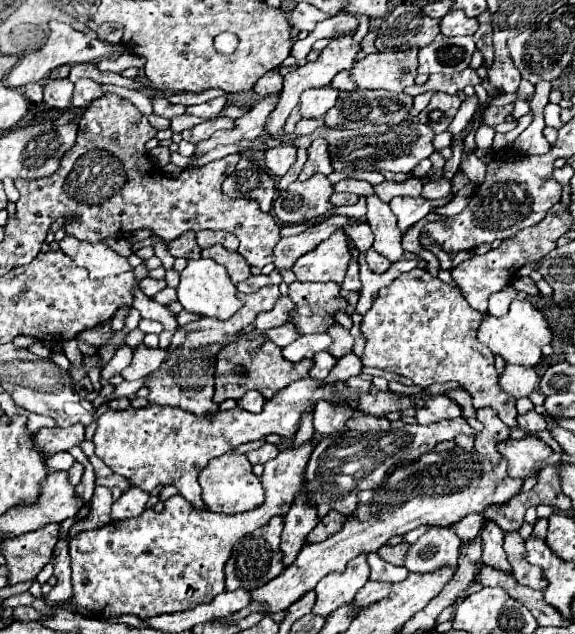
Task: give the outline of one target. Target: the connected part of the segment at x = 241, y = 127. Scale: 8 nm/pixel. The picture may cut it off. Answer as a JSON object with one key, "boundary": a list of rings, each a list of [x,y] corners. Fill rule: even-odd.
{"boundary":[[[273,94],[273,96],[265,96],[263,100],[259,100],[257,104],[253,104],[247,114],[239,116],[239,118],[235,120],[235,126],[233,126],[231,130],[219,130],[219,132],[215,132],[209,140],[199,142],[199,144],[197,144],[197,150],[195,150],[195,154],[193,154],[191,158],[185,158],[185,156],[181,156],[179,152],[173,152],[173,154],[171,154],[171,164],[179,166],[179,168],[185,168],[189,162],[193,162],[195,158],[203,156],[205,152],[213,150],[213,148],[219,146],[219,144],[235,144],[235,142],[239,142],[239,140],[243,140],[243,138],[245,138],[245,140],[259,138],[259,136],[263,134],[263,130],[265,130],[267,116],[273,112],[275,104],[277,104],[277,96],[275,96],[275,94]]]}

